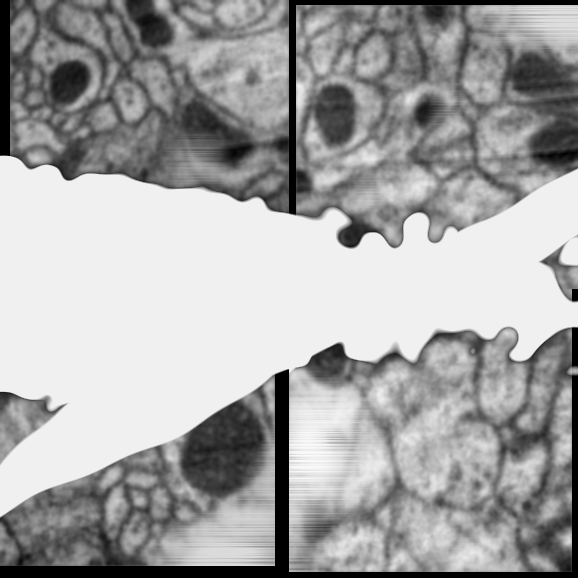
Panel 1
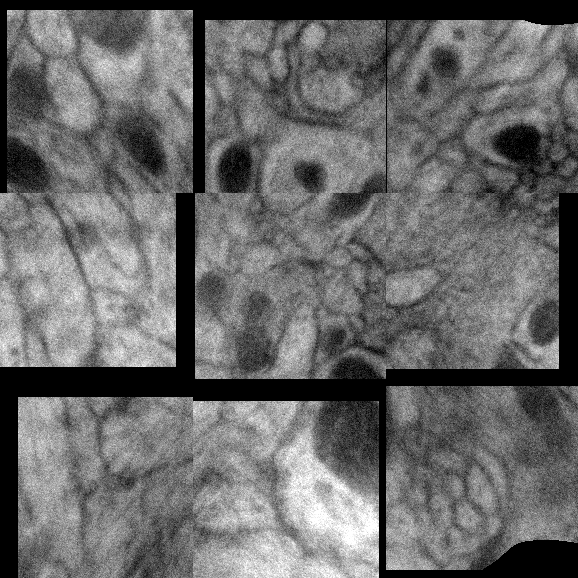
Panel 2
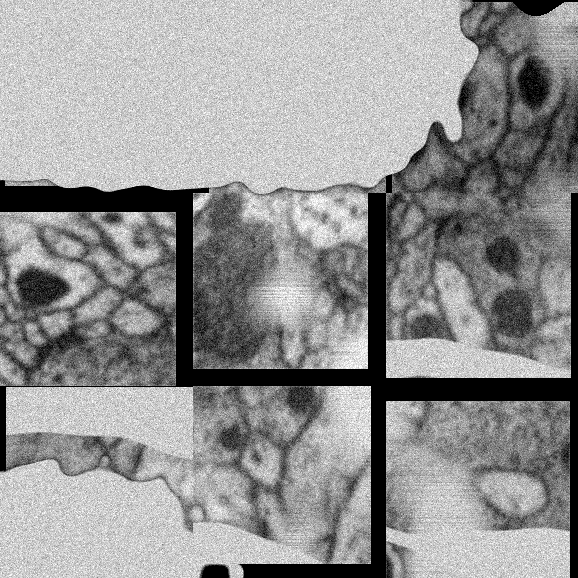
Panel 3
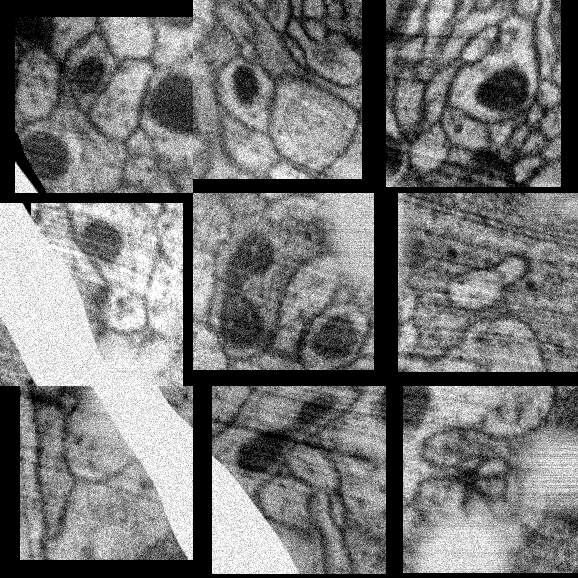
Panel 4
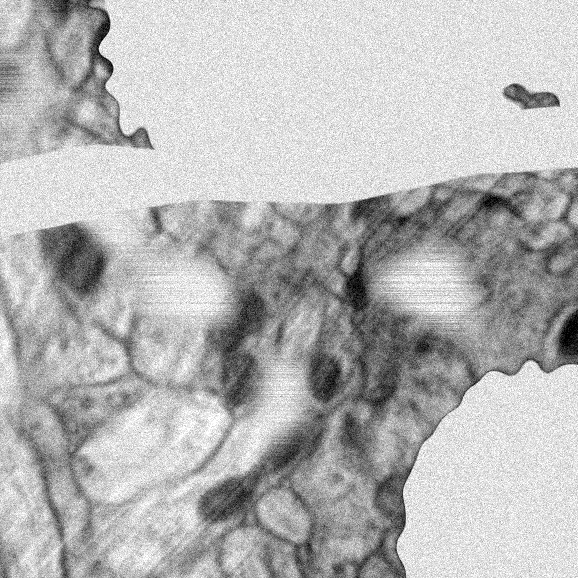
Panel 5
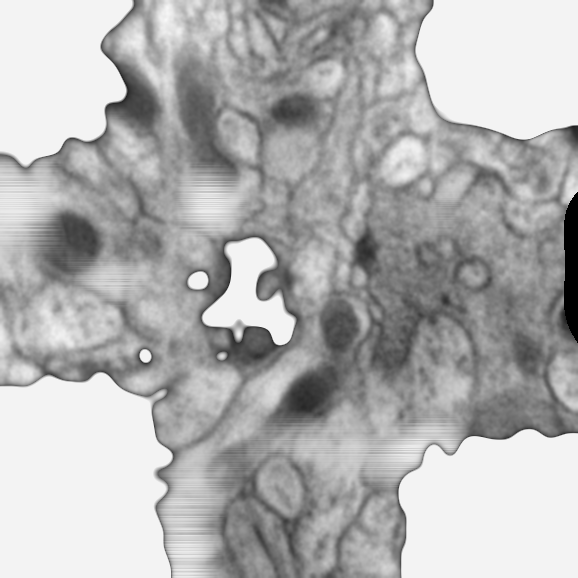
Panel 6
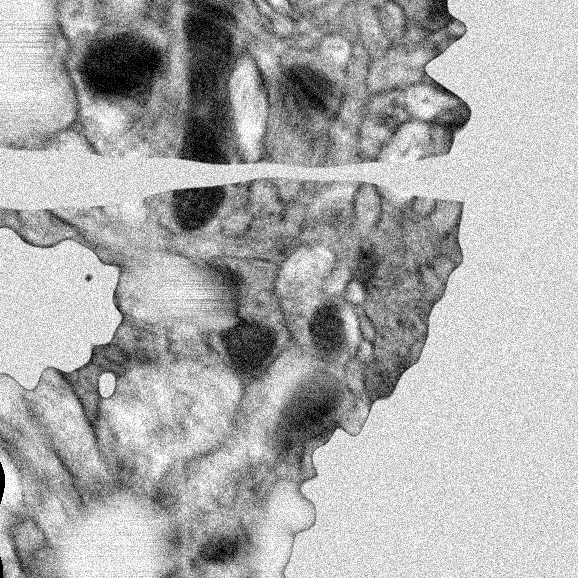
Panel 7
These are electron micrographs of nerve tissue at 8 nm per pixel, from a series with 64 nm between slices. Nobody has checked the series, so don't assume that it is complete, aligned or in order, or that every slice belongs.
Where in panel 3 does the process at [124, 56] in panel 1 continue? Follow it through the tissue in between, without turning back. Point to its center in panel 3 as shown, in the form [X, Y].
[118, 275]

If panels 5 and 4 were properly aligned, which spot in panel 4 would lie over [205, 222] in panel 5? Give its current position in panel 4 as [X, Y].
[196, 167]

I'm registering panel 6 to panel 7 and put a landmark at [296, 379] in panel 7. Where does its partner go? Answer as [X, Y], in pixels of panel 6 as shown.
[303, 367]

